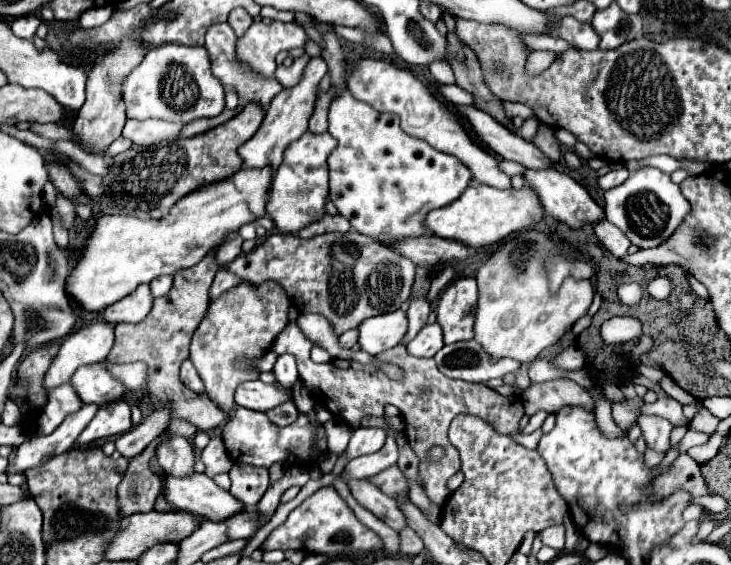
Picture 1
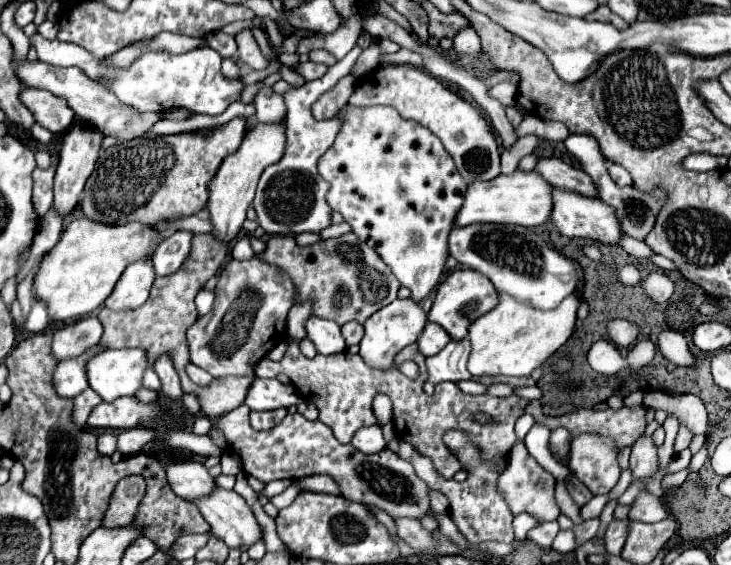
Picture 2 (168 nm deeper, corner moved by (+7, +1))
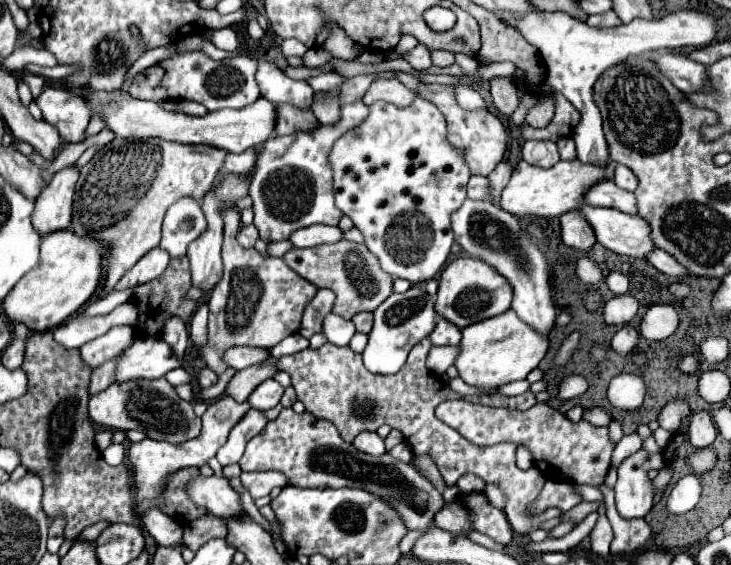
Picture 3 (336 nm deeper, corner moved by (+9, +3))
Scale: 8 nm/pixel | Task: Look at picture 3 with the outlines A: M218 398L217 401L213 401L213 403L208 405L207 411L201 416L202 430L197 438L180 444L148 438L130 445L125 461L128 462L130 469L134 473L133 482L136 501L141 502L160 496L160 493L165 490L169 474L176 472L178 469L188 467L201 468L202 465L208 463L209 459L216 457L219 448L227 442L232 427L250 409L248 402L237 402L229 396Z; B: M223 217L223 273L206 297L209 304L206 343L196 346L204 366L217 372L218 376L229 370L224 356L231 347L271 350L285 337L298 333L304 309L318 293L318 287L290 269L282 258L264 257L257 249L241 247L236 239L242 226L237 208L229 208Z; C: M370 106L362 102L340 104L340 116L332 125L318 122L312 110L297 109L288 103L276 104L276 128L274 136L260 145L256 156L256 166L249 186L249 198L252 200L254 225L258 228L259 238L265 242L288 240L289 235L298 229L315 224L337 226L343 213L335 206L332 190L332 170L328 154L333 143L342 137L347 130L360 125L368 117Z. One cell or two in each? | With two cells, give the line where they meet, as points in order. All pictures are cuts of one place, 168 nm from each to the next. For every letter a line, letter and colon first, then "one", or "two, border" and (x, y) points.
A: one
B: one
C: two, border (318, 122), (310, 131), (297, 131), (274, 136)

